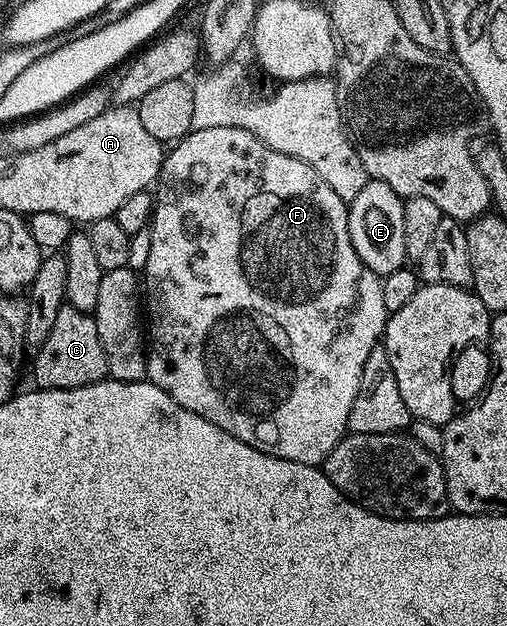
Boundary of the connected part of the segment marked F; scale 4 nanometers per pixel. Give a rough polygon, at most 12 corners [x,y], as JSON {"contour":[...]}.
{"contour":[[239,126],[166,151],[147,378],[275,458],[389,317],[348,203]]}

